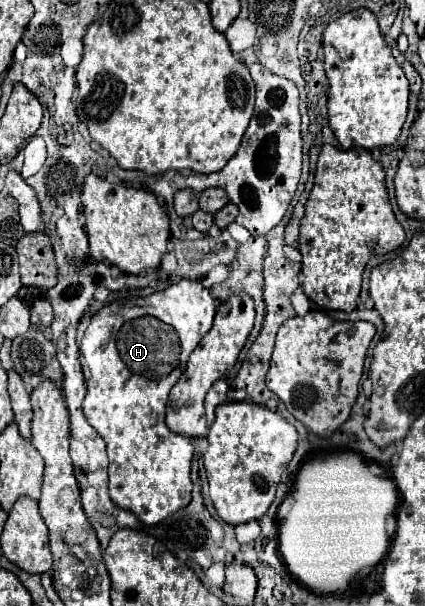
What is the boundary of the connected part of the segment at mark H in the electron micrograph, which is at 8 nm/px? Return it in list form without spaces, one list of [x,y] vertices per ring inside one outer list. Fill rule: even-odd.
[[[182,279],[176,285],[170,285],[164,291],[156,291],[150,297],[116,301],[102,307],[92,317],[92,323],[80,339],[80,353],[86,367],[90,369],[88,395],[84,399],[82,411],[108,447],[110,499],[118,507],[138,515],[138,521],[144,525],[156,525],[190,505],[190,467],[194,455],[192,439],[168,431],[164,415],[168,395],[178,377],[186,371],[190,357],[182,355],[182,349],[190,349],[190,333],[208,333],[212,329],[214,315],[216,301],[210,291],[200,281],[194,283],[190,279]]]

